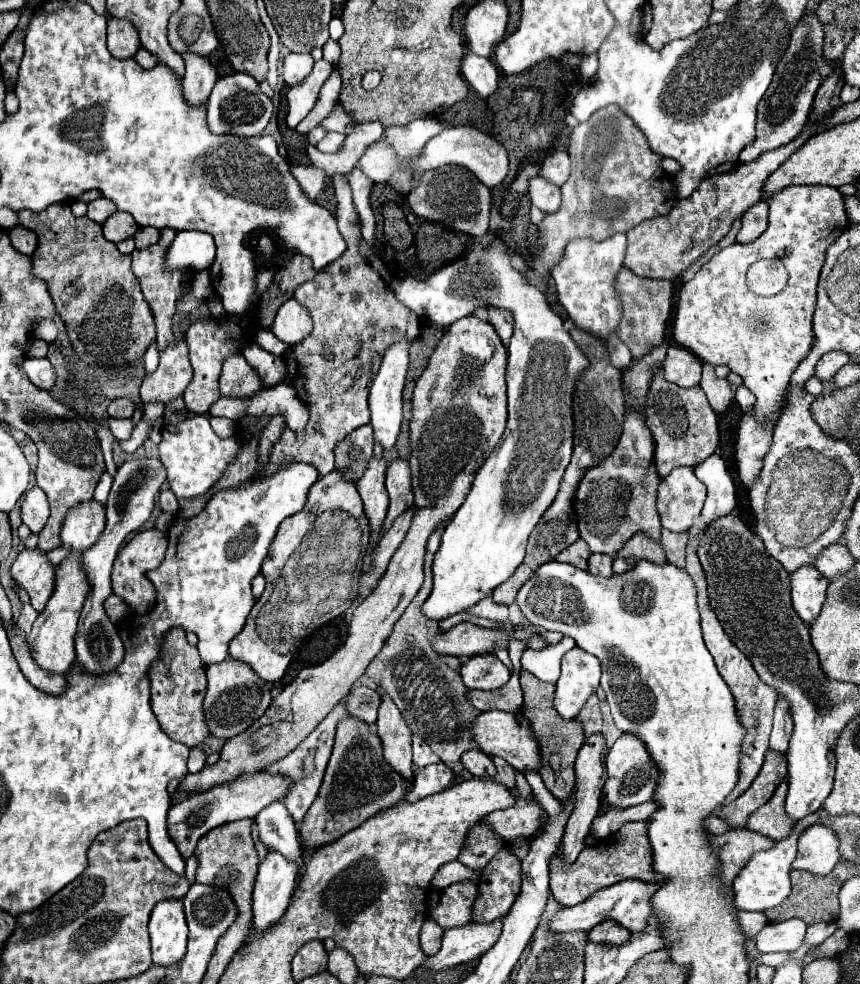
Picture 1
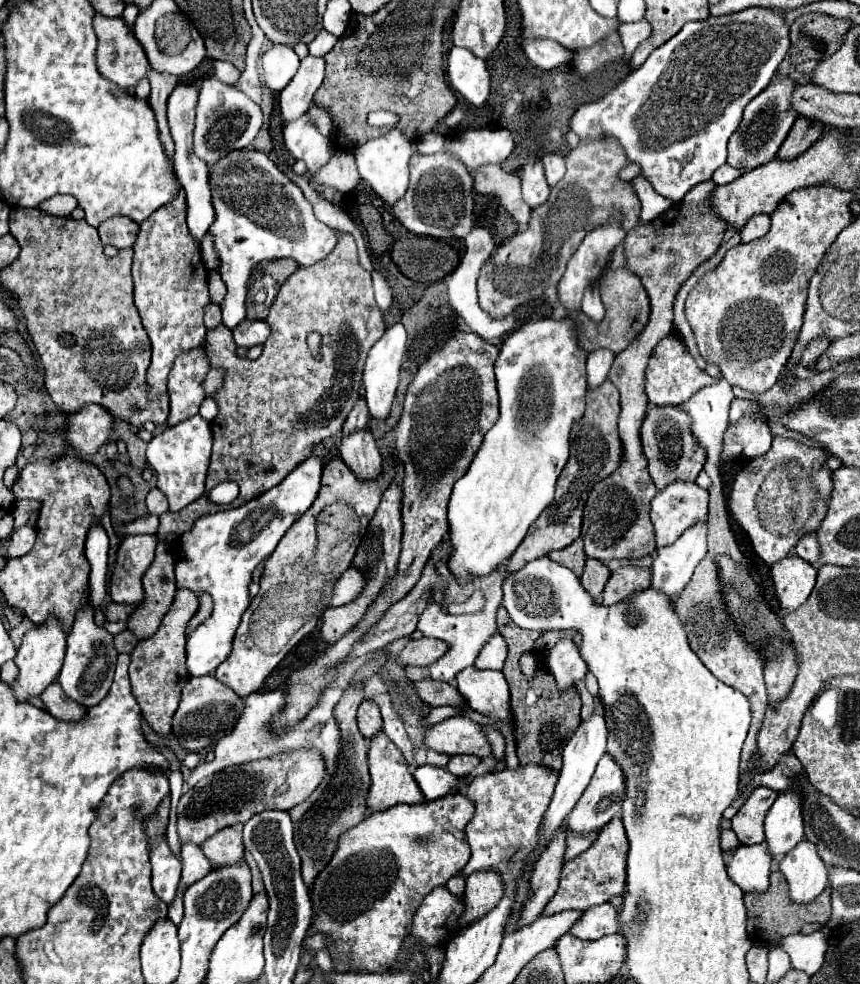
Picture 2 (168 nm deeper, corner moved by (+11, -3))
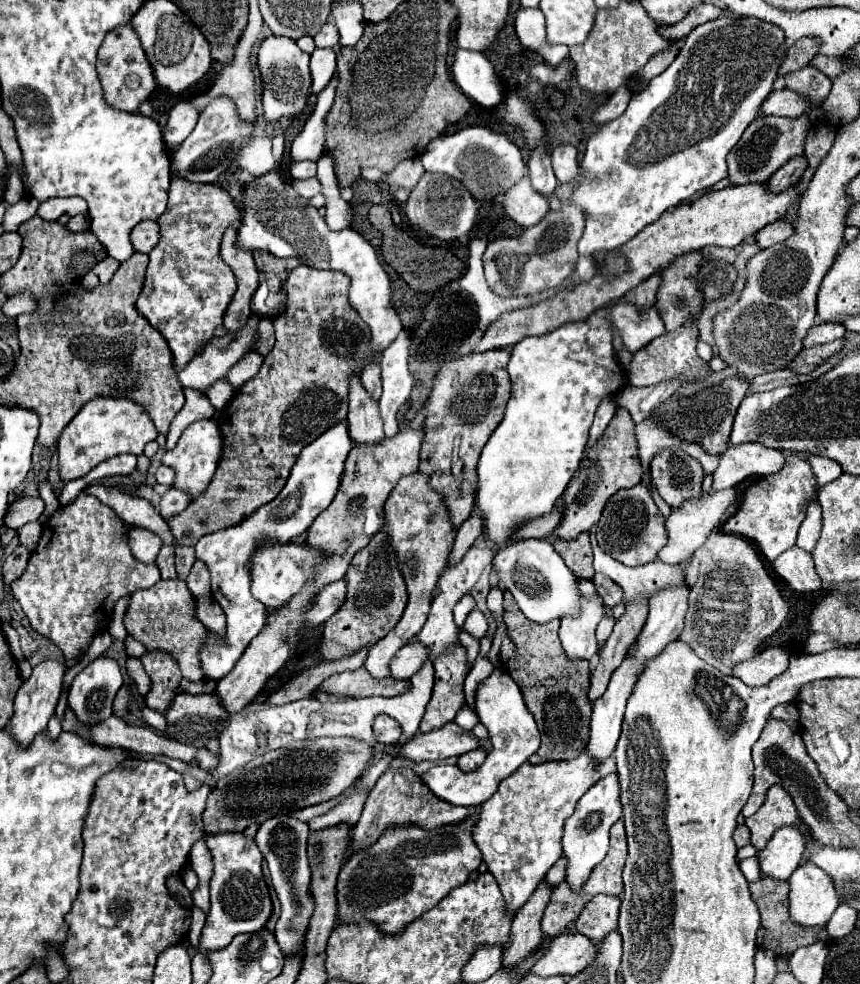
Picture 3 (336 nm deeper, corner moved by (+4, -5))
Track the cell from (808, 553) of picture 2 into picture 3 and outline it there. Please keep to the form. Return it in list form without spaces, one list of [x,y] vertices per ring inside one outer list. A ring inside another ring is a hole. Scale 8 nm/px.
[[[809,503],[807,507],[807,517],[801,523],[799,537],[797,537],[797,547],[805,551],[813,551],[817,545],[817,537],[821,533],[821,507],[817,503]]]

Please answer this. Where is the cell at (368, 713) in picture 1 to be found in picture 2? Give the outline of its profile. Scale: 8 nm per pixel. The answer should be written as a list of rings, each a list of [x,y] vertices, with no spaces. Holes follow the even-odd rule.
[[[362,701],[358,707],[358,727],[360,733],[370,739],[382,731],[382,715],[380,709],[372,701]]]

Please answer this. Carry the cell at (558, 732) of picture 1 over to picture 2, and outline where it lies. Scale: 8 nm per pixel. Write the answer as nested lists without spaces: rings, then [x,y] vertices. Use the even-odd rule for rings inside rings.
[[[498,607],[498,631],[504,635],[508,643],[508,657],[504,663],[502,673],[506,675],[512,691],[512,711],[514,721],[518,727],[516,735],[516,755],[520,759],[520,765],[528,763],[540,763],[554,771],[560,771],[562,767],[562,747],[570,741],[570,735],[576,731],[580,719],[580,695],[576,687],[570,687],[570,691],[558,691],[558,685],[554,683],[554,677],[546,671],[544,661],[540,657],[540,665],[536,669],[534,677],[528,677],[520,671],[520,657],[524,653],[532,653],[536,639],[542,635],[540,631],[528,631],[520,629],[508,615],[506,609]]]

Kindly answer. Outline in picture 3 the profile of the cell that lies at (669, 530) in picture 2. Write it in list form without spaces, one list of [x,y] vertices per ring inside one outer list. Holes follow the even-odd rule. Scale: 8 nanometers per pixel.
[[[723,489],[723,491],[711,491],[711,493],[707,493],[699,499],[687,499],[687,501],[683,501],[681,507],[671,509],[671,513],[665,521],[669,541],[659,551],[657,559],[661,559],[663,563],[671,563],[671,565],[677,565],[677,563],[683,563],[683,561],[691,559],[693,553],[699,549],[699,545],[703,545],[707,541],[709,533],[721,523],[725,509],[735,501],[737,501],[735,489]]]

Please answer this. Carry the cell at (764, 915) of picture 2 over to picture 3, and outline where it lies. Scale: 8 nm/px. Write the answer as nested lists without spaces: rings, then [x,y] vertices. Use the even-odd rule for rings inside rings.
[[[761,877],[761,881],[749,885],[749,889],[751,889],[753,901],[757,903],[759,913],[761,913],[761,929],[757,931],[759,949],[769,949],[777,957],[787,957],[795,949],[817,941],[821,927],[803,927],[803,925],[797,925],[795,921],[791,921],[791,917],[789,917],[789,901],[787,901],[789,883],[787,881],[773,881],[773,877]]]

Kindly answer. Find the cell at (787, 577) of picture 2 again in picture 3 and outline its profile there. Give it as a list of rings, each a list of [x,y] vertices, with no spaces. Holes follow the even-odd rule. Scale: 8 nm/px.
[[[793,547],[793,549],[785,551],[785,553],[781,553],[773,561],[773,569],[797,593],[813,593],[813,591],[821,589],[821,579],[819,579],[817,571],[815,571],[811,553],[807,553],[803,549]]]

